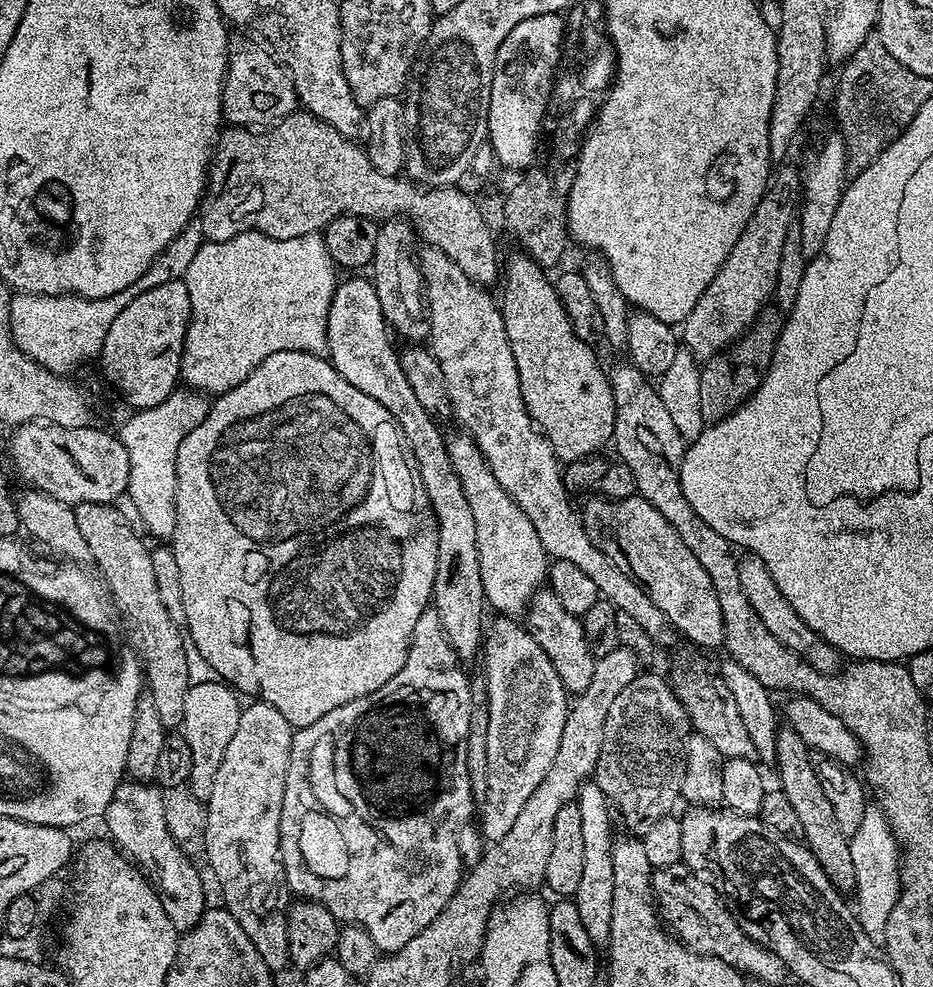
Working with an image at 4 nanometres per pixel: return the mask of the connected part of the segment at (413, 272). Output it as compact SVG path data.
M384 222L378 230L378 246L374 246L374 258L370 265L370 279L378 294L378 302L382 302L382 314L389 329L394 330L397 337L409 336L409 341L424 342L428 334L428 298L424 294L424 276L420 273L417 253L412 252L412 236L409 225L404 222Z

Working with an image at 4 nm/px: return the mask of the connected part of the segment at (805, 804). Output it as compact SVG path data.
M784 726L777 731L774 771L780 775L779 791L786 794L786 799L794 809L794 815L798 817L798 822L802 822L803 843L814 854L814 858L818 858L818 866L822 866L826 878L830 878L830 882L841 894L848 894L856 886L854 862L850 859L849 837L842 834L837 820L834 819L834 810L822 791L822 782L818 782L818 774L812 765L813 759L813 753L806 746L806 742L802 742L802 738L798 738L792 728Z

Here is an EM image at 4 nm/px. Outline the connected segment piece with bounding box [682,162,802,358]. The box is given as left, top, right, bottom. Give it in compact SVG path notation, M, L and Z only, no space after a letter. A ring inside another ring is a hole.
M784 162L769 175L766 190L750 218L742 238L734 242L734 250L722 262L718 274L698 298L694 310L682 325L682 344L697 358L715 356L733 344L756 320L756 315L773 299L778 278L778 261L786 234L794 227L802 199L802 172L792 162Z

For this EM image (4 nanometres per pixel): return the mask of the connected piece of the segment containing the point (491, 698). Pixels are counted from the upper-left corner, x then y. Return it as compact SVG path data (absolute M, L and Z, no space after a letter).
M503 614L487 625L482 645L483 675L488 678L488 709L490 710L490 730L486 734L486 782L488 789L484 801L478 808L478 827L485 839L491 842L503 838L514 827L522 806L526 806L526 798L538 790L538 782L546 778L546 770L554 762L558 754L558 746L562 742L562 730L566 726L570 694L562 686L562 678L558 678L558 670L554 670L554 662L546 658L546 650L534 642L527 627L519 619Z

